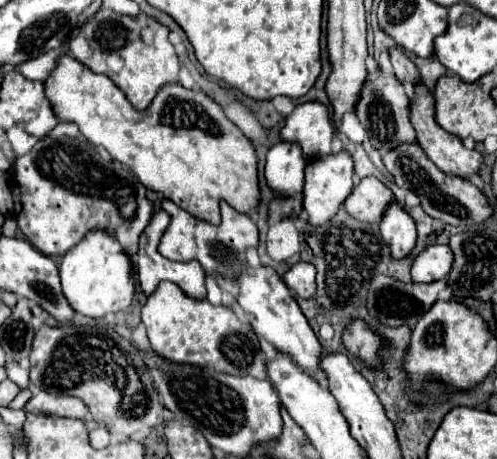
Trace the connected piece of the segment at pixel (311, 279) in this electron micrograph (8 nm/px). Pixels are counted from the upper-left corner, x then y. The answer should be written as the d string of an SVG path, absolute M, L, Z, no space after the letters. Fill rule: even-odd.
M308 262L294 264L282 280L298 298L310 298L316 292L316 268Z

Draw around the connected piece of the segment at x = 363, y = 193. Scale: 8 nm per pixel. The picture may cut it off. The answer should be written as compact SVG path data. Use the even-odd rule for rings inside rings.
M362 178L352 194L346 198L346 212L360 222L378 224L388 208L388 204L396 202L396 196L388 186L384 186L378 178Z

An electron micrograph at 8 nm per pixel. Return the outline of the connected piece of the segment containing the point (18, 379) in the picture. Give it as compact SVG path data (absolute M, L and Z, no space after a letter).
M12 360L6 362L6 370L12 382L16 382L20 388L28 388L28 370L24 370L18 362L12 362Z

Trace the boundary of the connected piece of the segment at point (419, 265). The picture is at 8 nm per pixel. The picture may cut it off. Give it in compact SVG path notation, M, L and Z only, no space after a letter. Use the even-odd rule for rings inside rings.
M434 244L420 252L412 266L414 282L434 282L446 278L454 264L454 252L448 244Z

